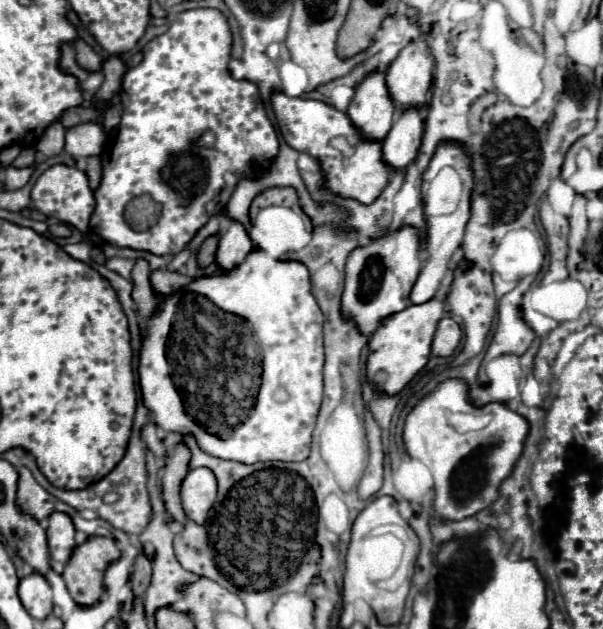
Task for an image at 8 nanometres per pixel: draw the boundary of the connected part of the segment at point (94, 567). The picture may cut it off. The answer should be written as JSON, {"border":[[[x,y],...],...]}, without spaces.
{"border":[[[92,536],[76,546],[62,578],[76,604],[90,606],[102,594],[102,576],[110,562],[120,558],[118,546],[104,536]]]}

